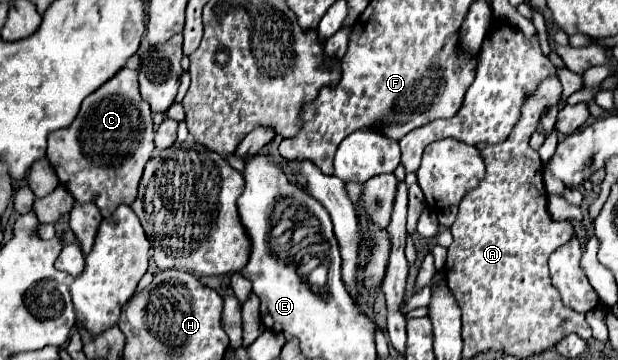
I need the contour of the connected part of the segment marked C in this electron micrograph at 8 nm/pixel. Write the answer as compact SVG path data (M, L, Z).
M123 67L113 79L91 93L79 115L69 127L49 135L47 159L51 161L59 183L79 203L95 203L103 217L109 217L119 205L131 205L143 167L153 155L153 119L149 103L139 95L137 71Z

